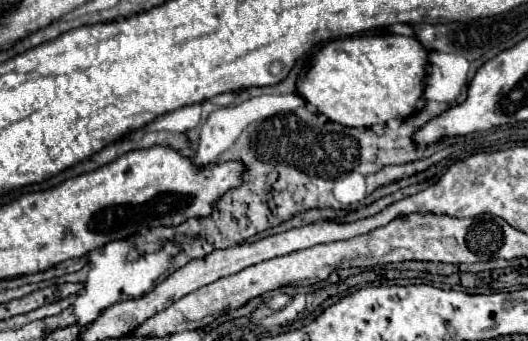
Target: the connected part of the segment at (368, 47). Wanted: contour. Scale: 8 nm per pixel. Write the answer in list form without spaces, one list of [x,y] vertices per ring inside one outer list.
[[[386,34],[375,35],[375,37],[369,37],[369,35],[355,35],[351,37],[345,37],[345,39],[335,39],[335,41],[329,41],[325,43],[315,55],[313,55],[313,61],[305,73],[303,79],[297,81],[297,93],[309,103],[313,105],[319,113],[327,115],[331,121],[335,123],[341,123],[341,125],[347,125],[347,127],[373,127],[373,125],[385,125],[387,121],[399,117],[399,115],[409,115],[415,111],[421,95],[423,95],[423,79],[425,79],[425,65],[427,65],[427,49],[415,39],[415,37],[405,37],[405,35]]]

